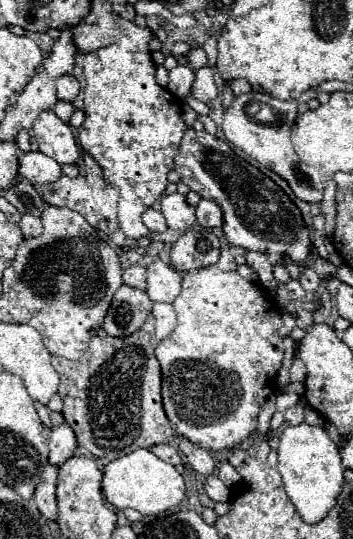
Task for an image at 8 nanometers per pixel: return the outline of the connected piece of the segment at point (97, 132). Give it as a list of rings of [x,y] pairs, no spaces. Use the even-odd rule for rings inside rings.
[[[120,16],[116,24],[114,42],[84,56],[86,122],[78,138],[84,150],[102,166],[106,182],[118,188],[120,228],[128,238],[136,240],[148,234],[142,214],[166,192],[168,174],[186,124],[180,118],[182,104],[154,80],[154,64],[148,50],[152,32]]]

